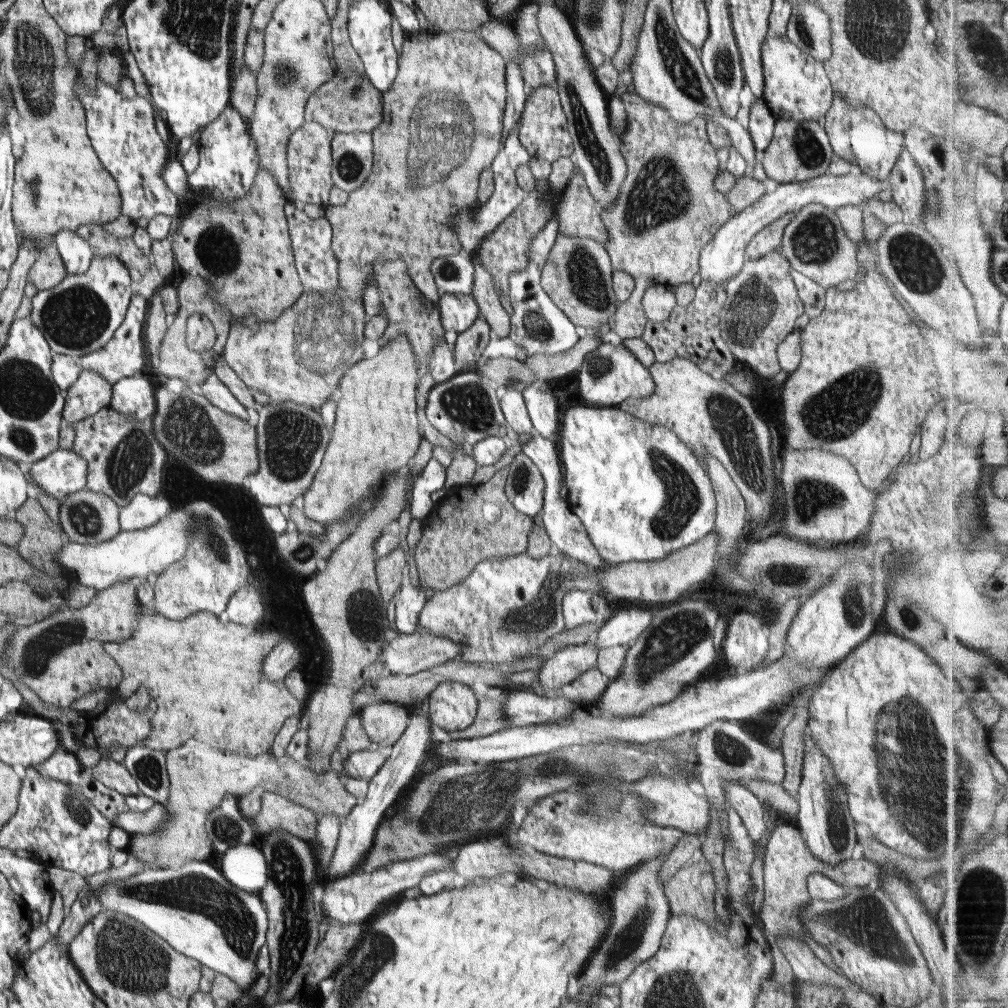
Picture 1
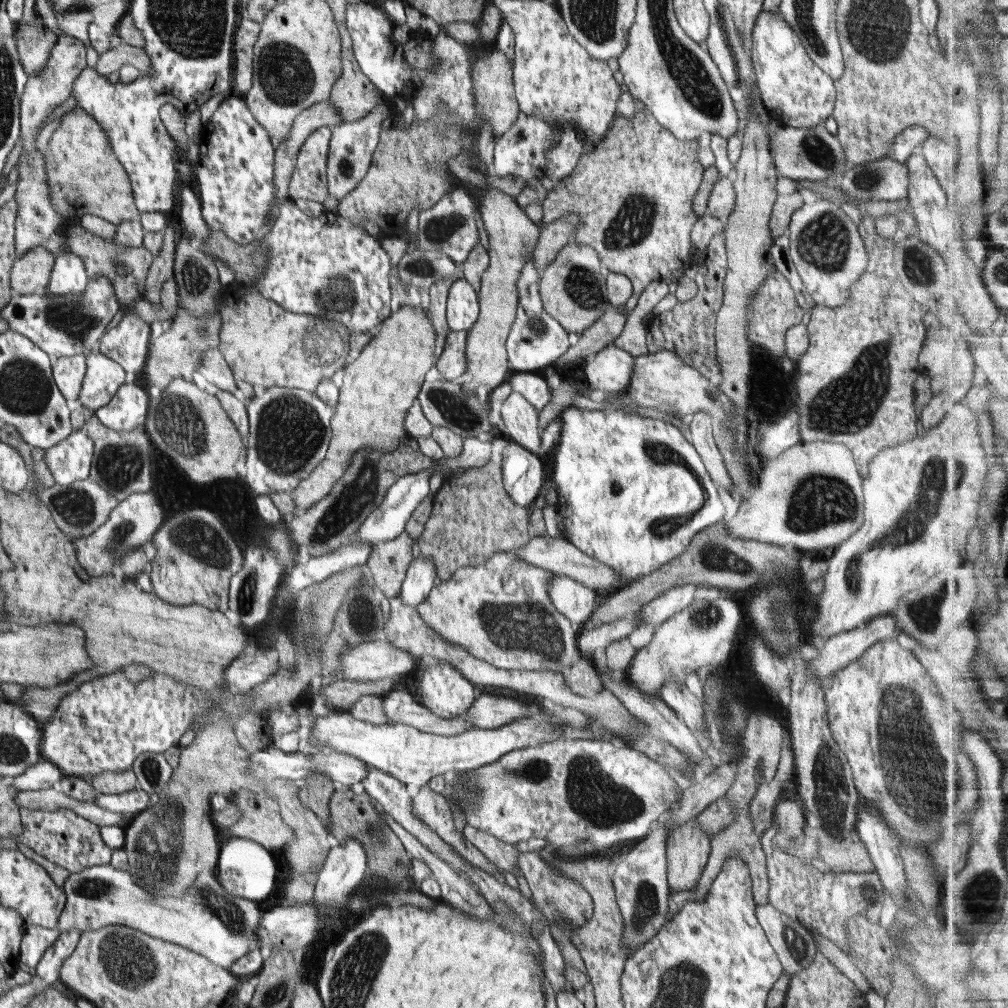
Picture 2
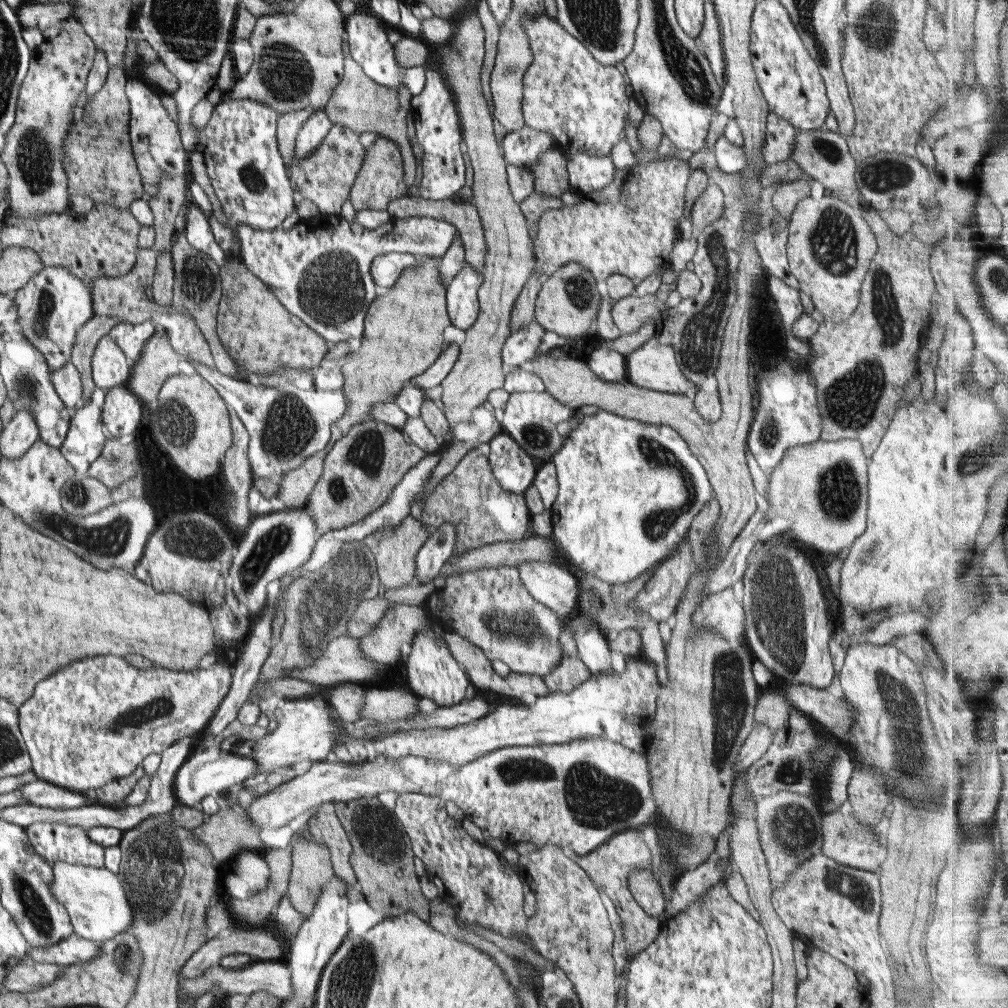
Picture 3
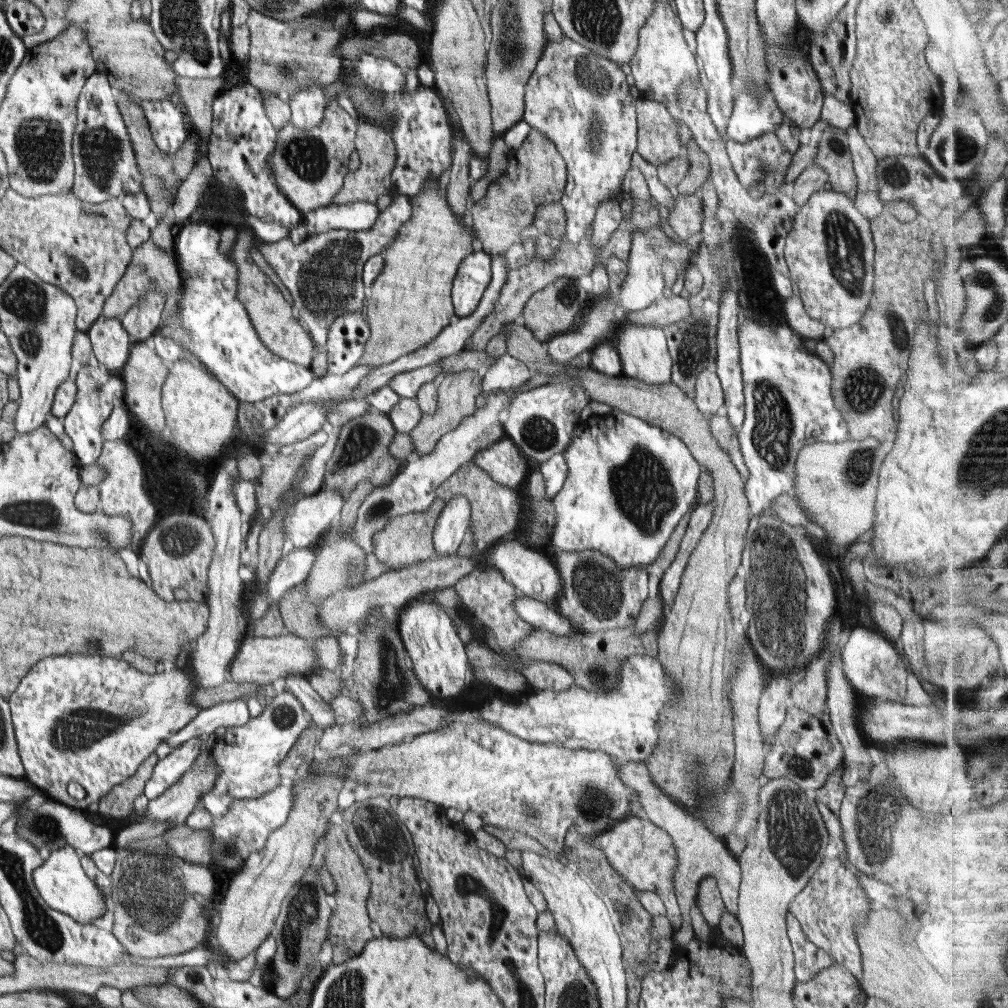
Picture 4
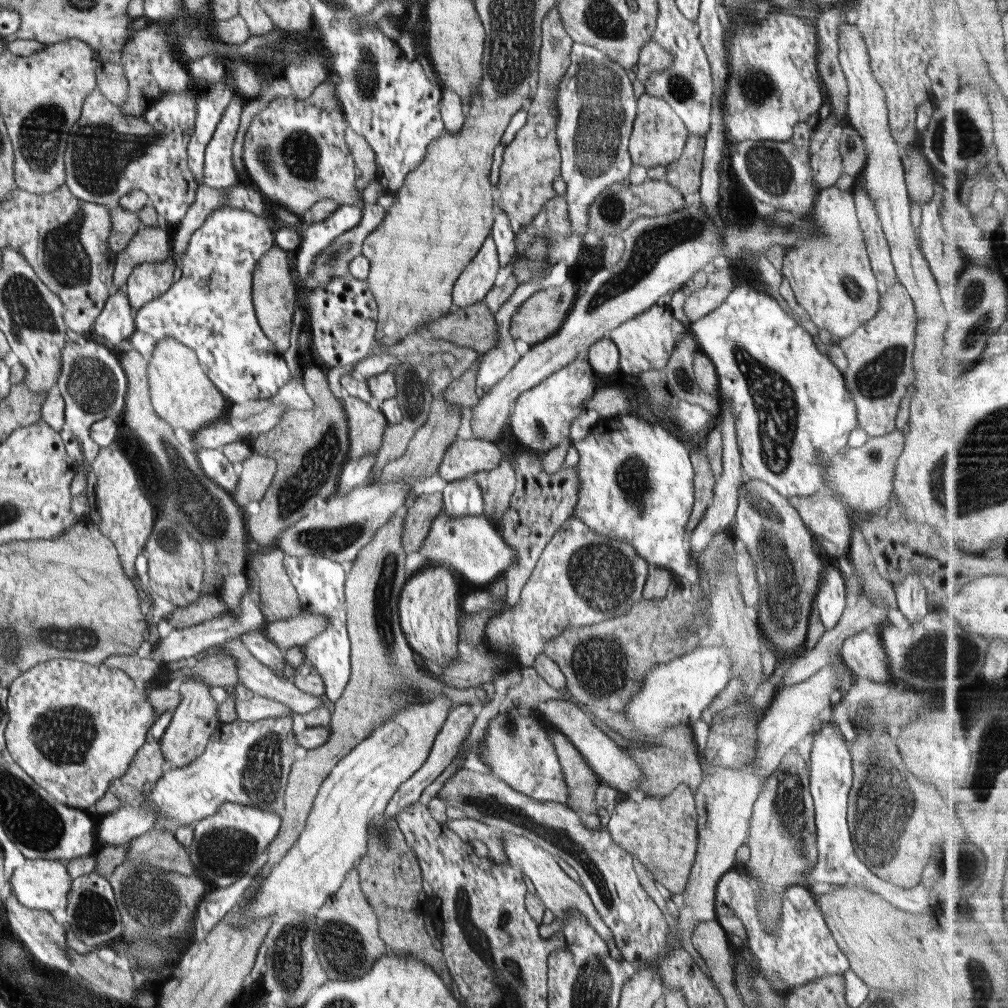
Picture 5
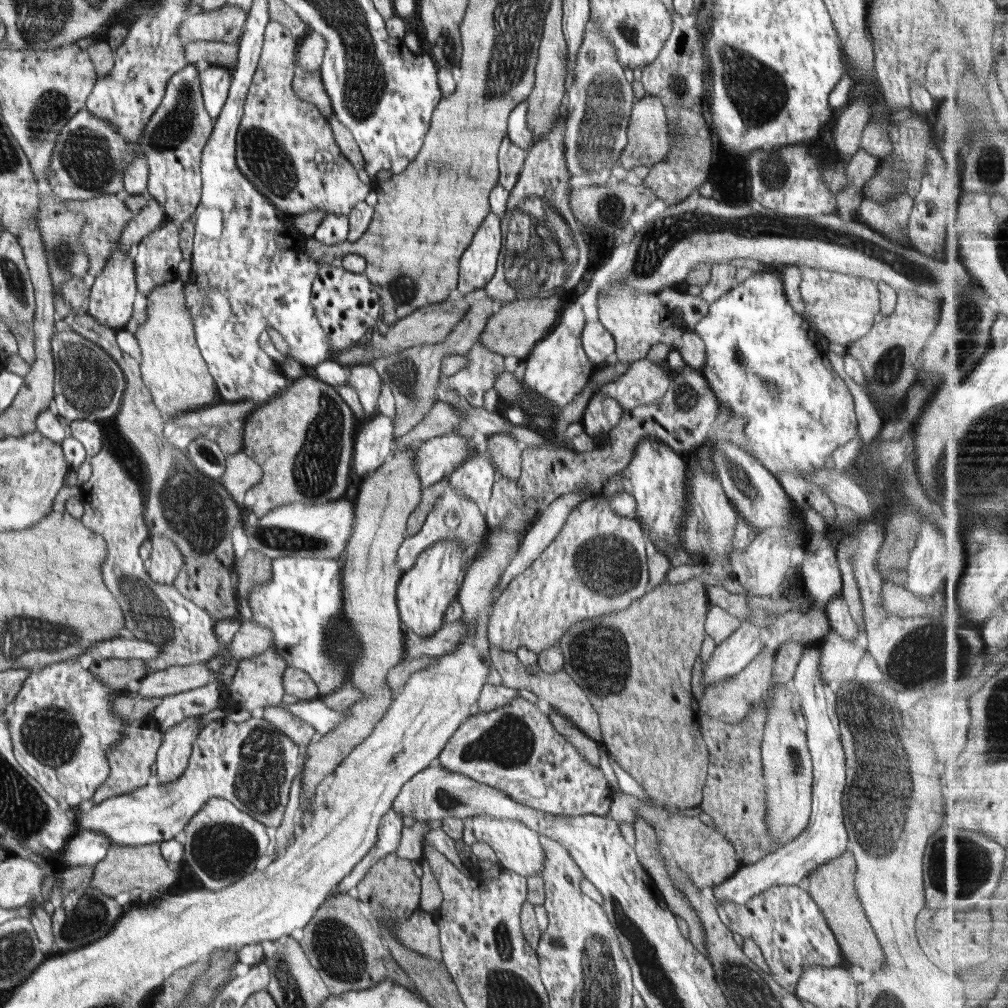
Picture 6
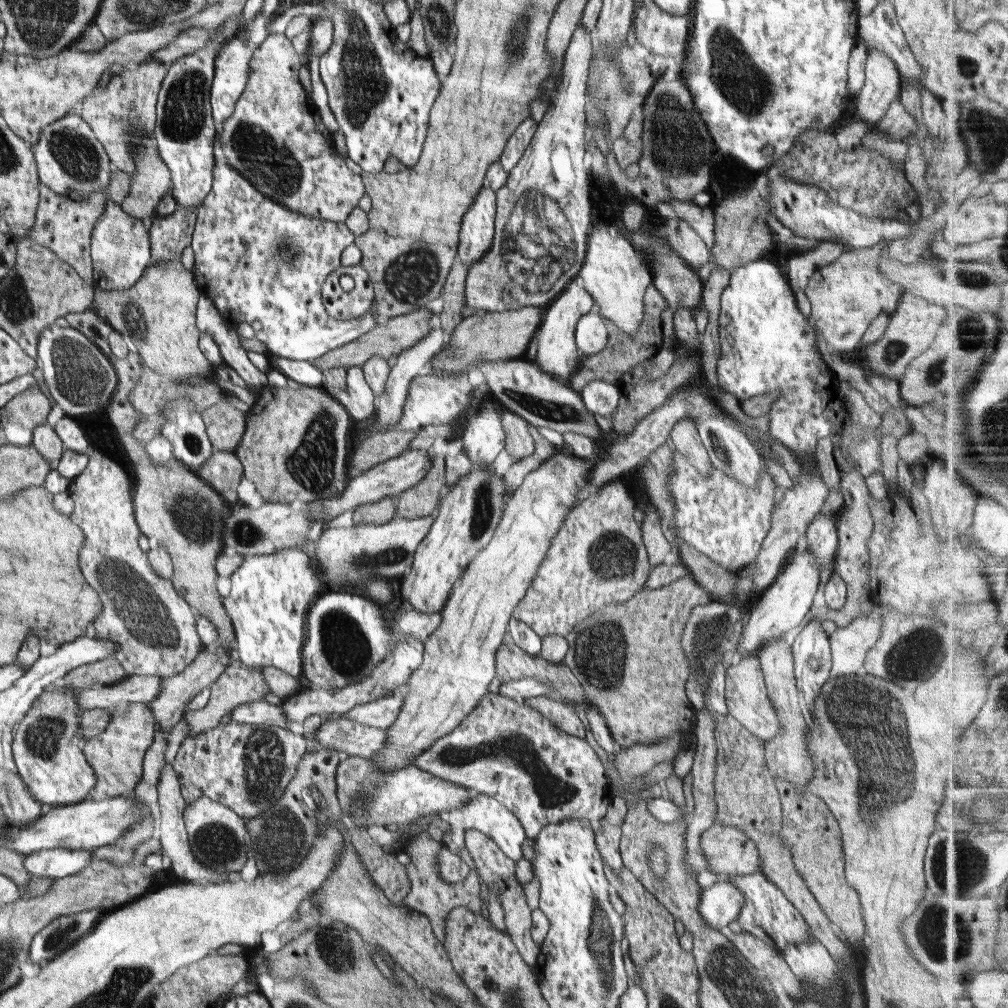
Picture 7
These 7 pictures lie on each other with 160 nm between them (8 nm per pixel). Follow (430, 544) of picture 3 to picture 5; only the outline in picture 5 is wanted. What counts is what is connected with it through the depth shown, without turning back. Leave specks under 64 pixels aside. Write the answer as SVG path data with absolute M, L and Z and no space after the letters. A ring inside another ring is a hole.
M464 477L446 484L443 509L451 517L483 515L482 490L475 478Z

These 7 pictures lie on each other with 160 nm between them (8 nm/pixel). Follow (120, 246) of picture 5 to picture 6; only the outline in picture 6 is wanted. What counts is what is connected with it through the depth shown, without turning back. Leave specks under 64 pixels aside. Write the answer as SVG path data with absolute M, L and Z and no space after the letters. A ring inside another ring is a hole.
M116 193L89 198L88 200L63 200L63 204L69 210L81 212L87 218L80 231L79 240L81 240L84 250L87 250L89 256L88 274L96 276L104 268L111 252L116 248L116 242L121 238L124 225L134 213L125 205L122 194Z

